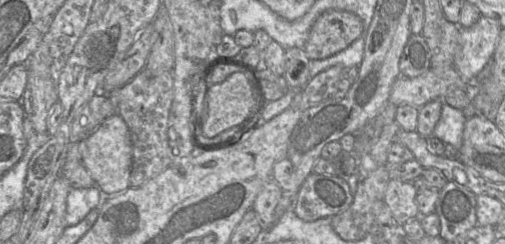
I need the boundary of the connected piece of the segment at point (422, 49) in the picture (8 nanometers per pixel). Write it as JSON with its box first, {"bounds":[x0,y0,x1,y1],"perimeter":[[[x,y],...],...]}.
{"bounds":[399,34,431,78],"perimeter":[[[411,34],[399,62],[400,74],[408,78],[420,76],[431,68],[431,53],[422,34]]]}

